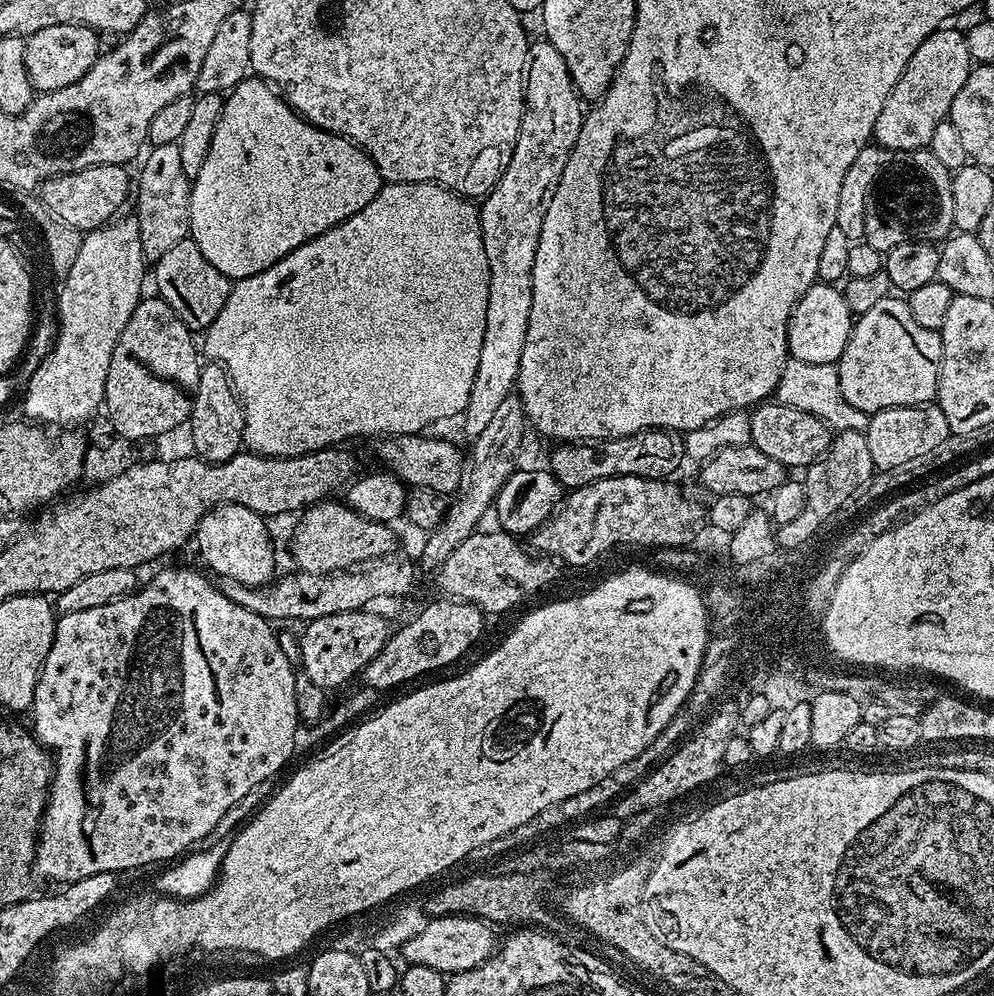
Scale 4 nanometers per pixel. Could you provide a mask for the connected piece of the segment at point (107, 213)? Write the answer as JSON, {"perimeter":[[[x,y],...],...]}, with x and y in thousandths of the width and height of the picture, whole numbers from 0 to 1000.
{"perimeter":[[[120,165],[91,167],[77,173],[61,173],[59,177],[49,177],[39,186],[38,199],[50,212],[58,215],[62,223],[74,227],[80,234],[101,229],[118,216],[117,213],[131,201],[131,181],[128,168]]]}

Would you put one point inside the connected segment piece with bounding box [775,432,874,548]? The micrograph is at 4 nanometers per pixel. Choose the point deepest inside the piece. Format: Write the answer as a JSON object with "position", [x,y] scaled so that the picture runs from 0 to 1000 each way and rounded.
{"position":[851,469]}

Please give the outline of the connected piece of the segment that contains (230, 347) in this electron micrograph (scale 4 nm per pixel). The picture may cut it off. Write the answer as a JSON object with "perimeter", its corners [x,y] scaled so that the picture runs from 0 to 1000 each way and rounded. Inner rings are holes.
{"perimeter":[[[387,184],[382,194],[371,205],[364,207],[360,215],[300,247],[276,263],[276,267],[236,282],[227,299],[227,307],[223,307],[219,319],[215,319],[213,326],[204,334],[203,349],[207,357],[209,352],[210,362],[225,366],[225,372],[245,410],[244,449],[260,458],[304,458],[307,454],[322,454],[325,450],[350,444],[346,442],[354,442],[357,438],[418,438],[450,418],[462,419],[470,408],[481,373],[482,355],[489,332],[493,277],[494,269],[483,230],[483,210],[474,200],[462,193],[454,193],[444,185]]]}

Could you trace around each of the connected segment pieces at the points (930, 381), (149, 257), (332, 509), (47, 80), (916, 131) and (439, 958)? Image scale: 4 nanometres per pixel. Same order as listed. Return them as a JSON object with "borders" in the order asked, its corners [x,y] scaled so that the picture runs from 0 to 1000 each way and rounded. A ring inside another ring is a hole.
{"borders":[[[[897,297],[879,302],[866,317],[864,314],[860,318],[853,346],[843,362],[851,404],[859,412],[874,416],[903,408],[939,405],[946,383],[946,334],[924,327],[912,300]]],[[[159,147],[144,158],[145,166],[141,169],[141,182],[135,185],[135,219],[139,223],[141,246],[145,252],[146,262],[156,263],[168,255],[179,243],[190,240],[189,208],[193,198],[191,179],[183,171],[183,162],[179,147]]],[[[323,504],[313,507],[305,515],[306,523],[298,530],[298,543],[294,546],[294,558],[298,561],[299,571],[302,574],[315,574],[317,578],[322,578],[326,574],[345,574],[360,566],[391,557],[395,553],[398,538],[393,534],[394,530],[389,525],[370,522],[369,519],[363,518],[346,504],[334,505]]],[[[82,24],[49,26],[24,41],[25,68],[29,82],[37,93],[57,92],[82,78],[102,55],[101,37],[95,28]]],[[[947,26],[943,32],[936,34],[936,38],[932,38],[928,42],[928,46],[924,46],[924,50],[920,50],[907,78],[903,78],[895,98],[891,98],[891,106],[887,110],[887,114],[883,114],[879,134],[882,146],[893,149],[900,155],[923,153],[925,149],[934,148],[936,139],[940,139],[940,131],[944,128],[944,122],[954,119],[956,106],[960,106],[960,98],[964,98],[964,90],[968,90],[968,86],[972,86],[972,78],[978,73],[980,67],[980,61],[974,49],[973,35],[958,27]]],[[[440,920],[434,921],[423,940],[418,940],[402,953],[410,968],[434,970],[448,980],[477,973],[494,963],[499,954],[496,931],[479,921]]]]}

